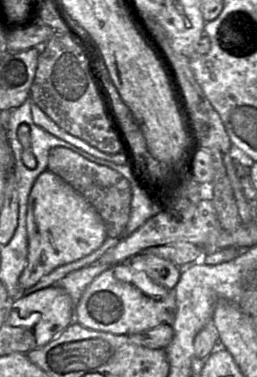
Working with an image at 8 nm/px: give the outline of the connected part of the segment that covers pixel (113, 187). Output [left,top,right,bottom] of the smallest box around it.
[47,147,131,237]

